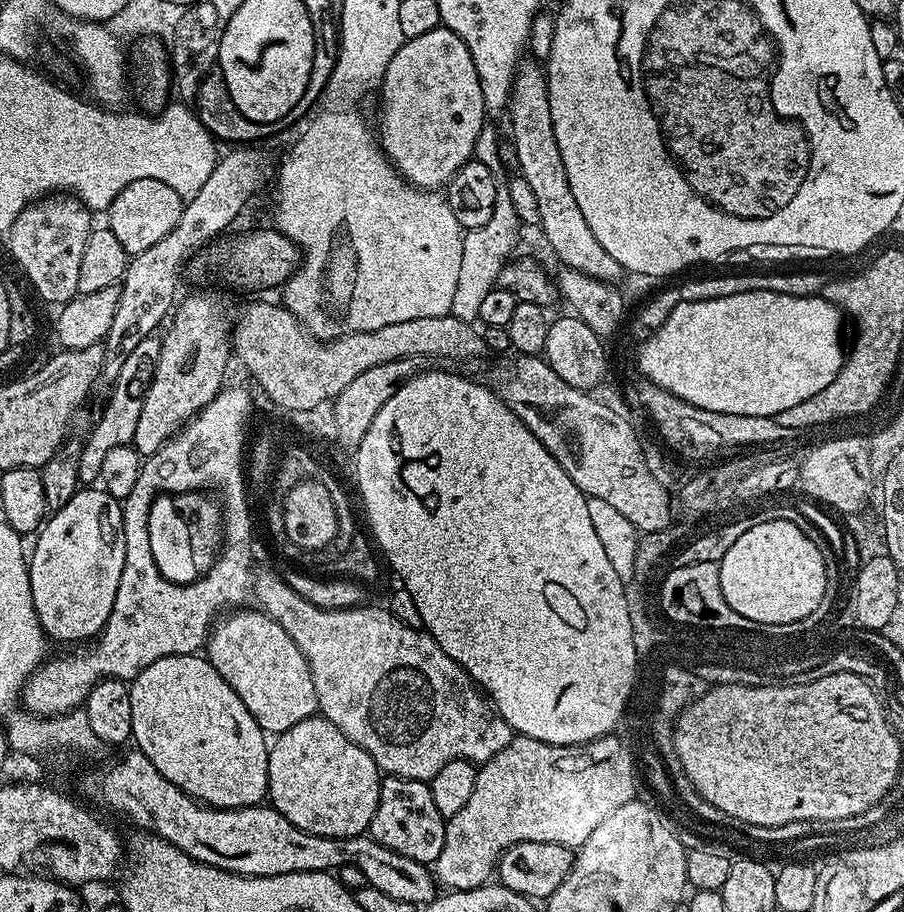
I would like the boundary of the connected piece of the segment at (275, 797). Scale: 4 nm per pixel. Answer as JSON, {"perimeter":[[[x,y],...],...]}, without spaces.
{"perimeter":[[[319,714],[306,718],[302,722],[298,722],[298,726],[288,726],[287,730],[279,733],[279,735],[271,741],[268,749],[267,799],[270,801],[271,807],[277,808],[287,820],[294,822],[294,826],[298,826],[310,834],[329,836],[335,840],[344,840],[348,836],[365,835],[365,833],[371,829],[372,819],[374,818],[374,810],[378,806],[381,779],[382,773],[380,769],[376,767],[376,759],[366,750],[362,750],[362,746],[358,746],[354,742],[350,742],[350,738],[346,738],[346,734],[342,734],[342,730],[338,730],[338,726],[334,726],[329,720],[324,719],[324,717]]]}

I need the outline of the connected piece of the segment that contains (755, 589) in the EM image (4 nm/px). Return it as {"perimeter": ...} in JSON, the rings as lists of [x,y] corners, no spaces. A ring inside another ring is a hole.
{"perimeter":[[[765,520],[742,534],[719,562],[722,594],[734,611],[754,622],[792,624],[818,610],[830,585],[828,568],[820,548],[792,520]]]}

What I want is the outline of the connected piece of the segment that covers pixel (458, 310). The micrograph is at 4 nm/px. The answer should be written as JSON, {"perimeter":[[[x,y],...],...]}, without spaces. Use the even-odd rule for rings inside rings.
{"perimeter":[[[497,179],[494,215],[490,217],[490,222],[486,222],[486,226],[469,228],[464,234],[462,267],[458,270],[458,283],[454,289],[454,302],[450,313],[454,318],[469,322],[479,321],[478,309],[486,299],[486,294],[490,294],[490,290],[497,287],[497,280],[504,265],[513,259],[516,243],[520,240],[520,231],[522,225],[514,206],[510,203],[508,180]]]}

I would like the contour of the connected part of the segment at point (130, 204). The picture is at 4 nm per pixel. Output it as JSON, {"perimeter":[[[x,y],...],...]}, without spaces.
{"perimeter":[[[138,178],[138,182],[130,182],[130,186],[114,198],[106,213],[106,226],[118,237],[118,242],[122,242],[122,250],[126,250],[129,257],[137,256],[178,226],[185,203],[166,182],[158,182],[158,178]]]}

